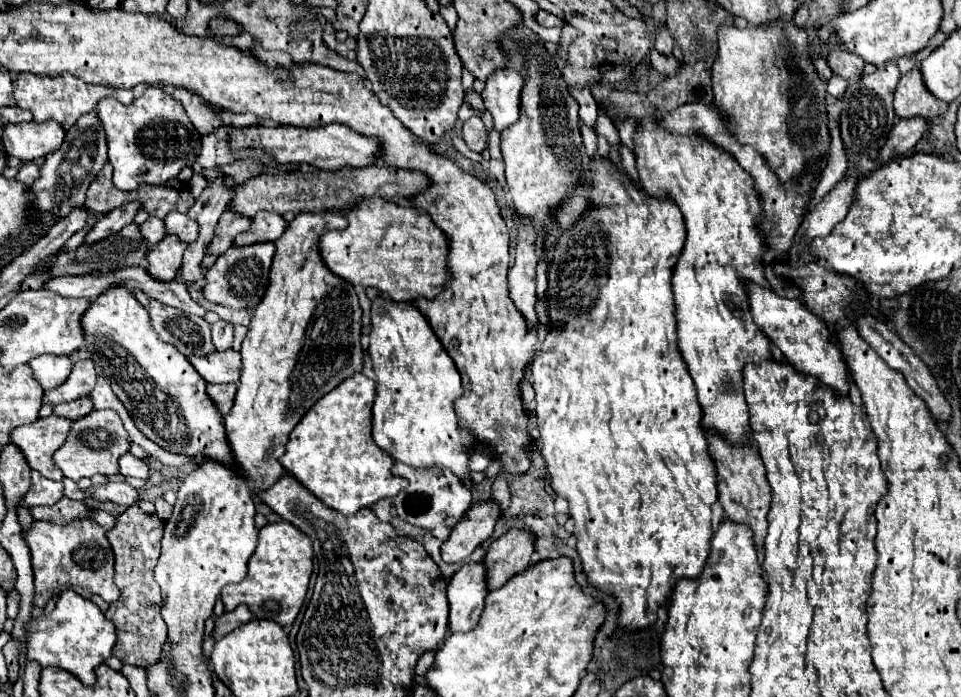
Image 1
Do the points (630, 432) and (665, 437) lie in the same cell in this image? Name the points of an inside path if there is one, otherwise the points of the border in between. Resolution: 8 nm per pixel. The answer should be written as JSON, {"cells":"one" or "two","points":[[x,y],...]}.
{"cells":"one","points":[[648,437]]}

